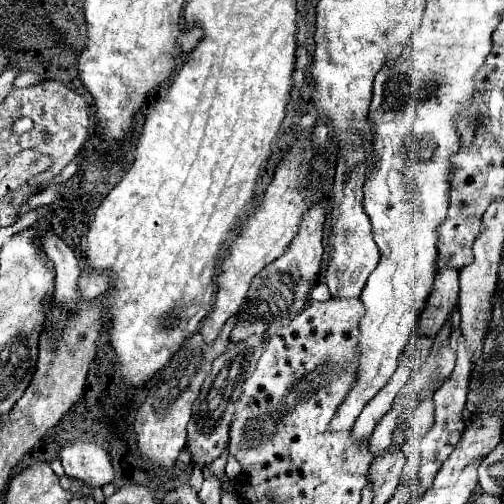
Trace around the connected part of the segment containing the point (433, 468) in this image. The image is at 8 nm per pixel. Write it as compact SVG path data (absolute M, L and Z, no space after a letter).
M434 461L432 463L422 463L422 469L420 469L420 485L422 485L422 489L420 489L420 493L426 493L426 489L432 485L438 471L440 471L440 463L434 463Z

